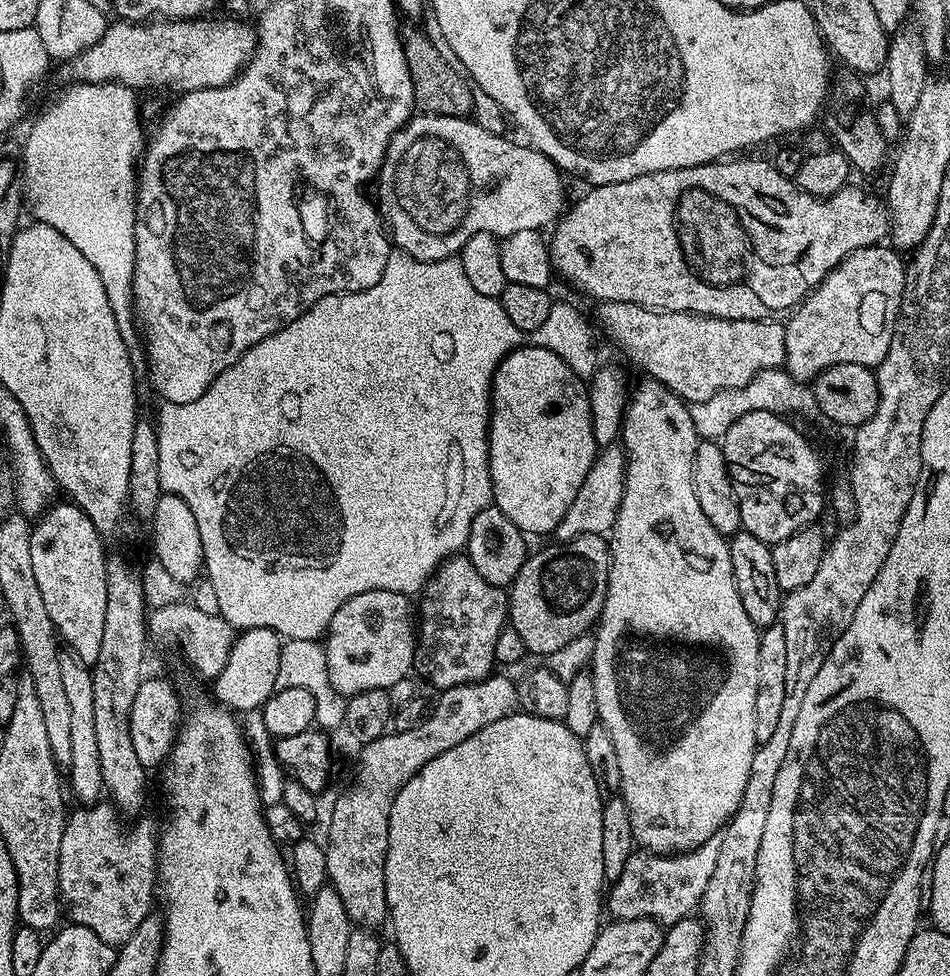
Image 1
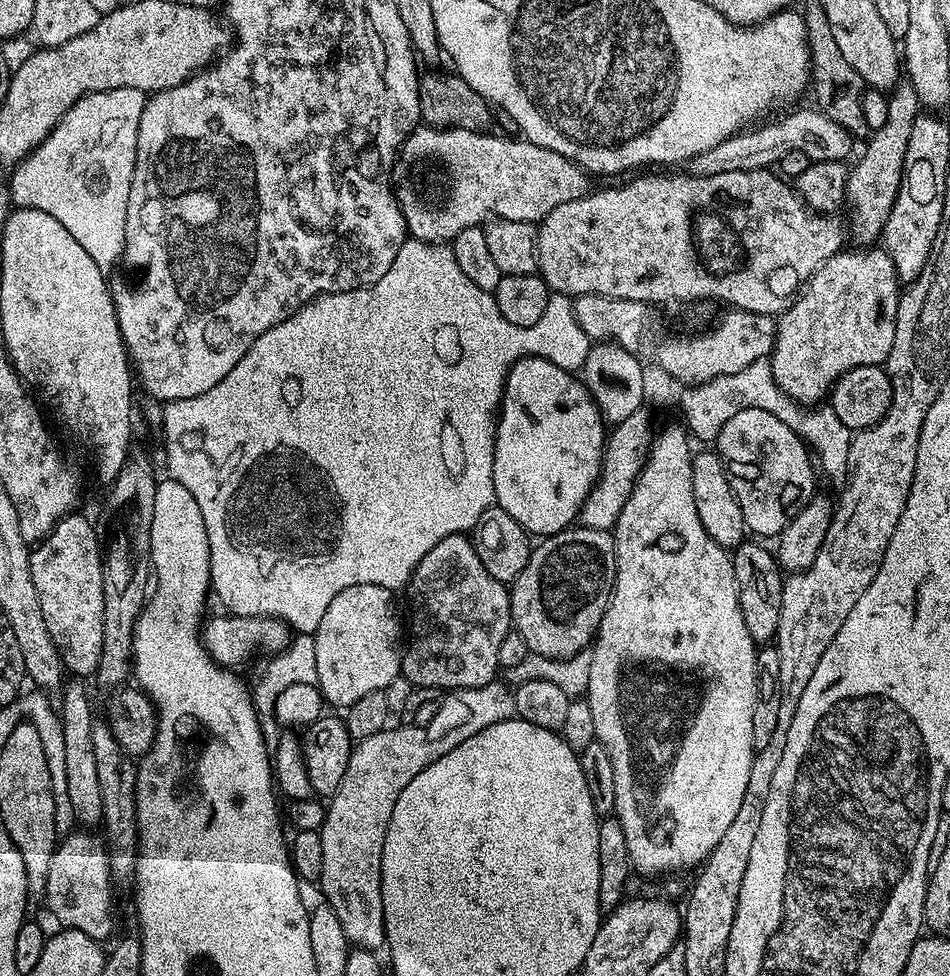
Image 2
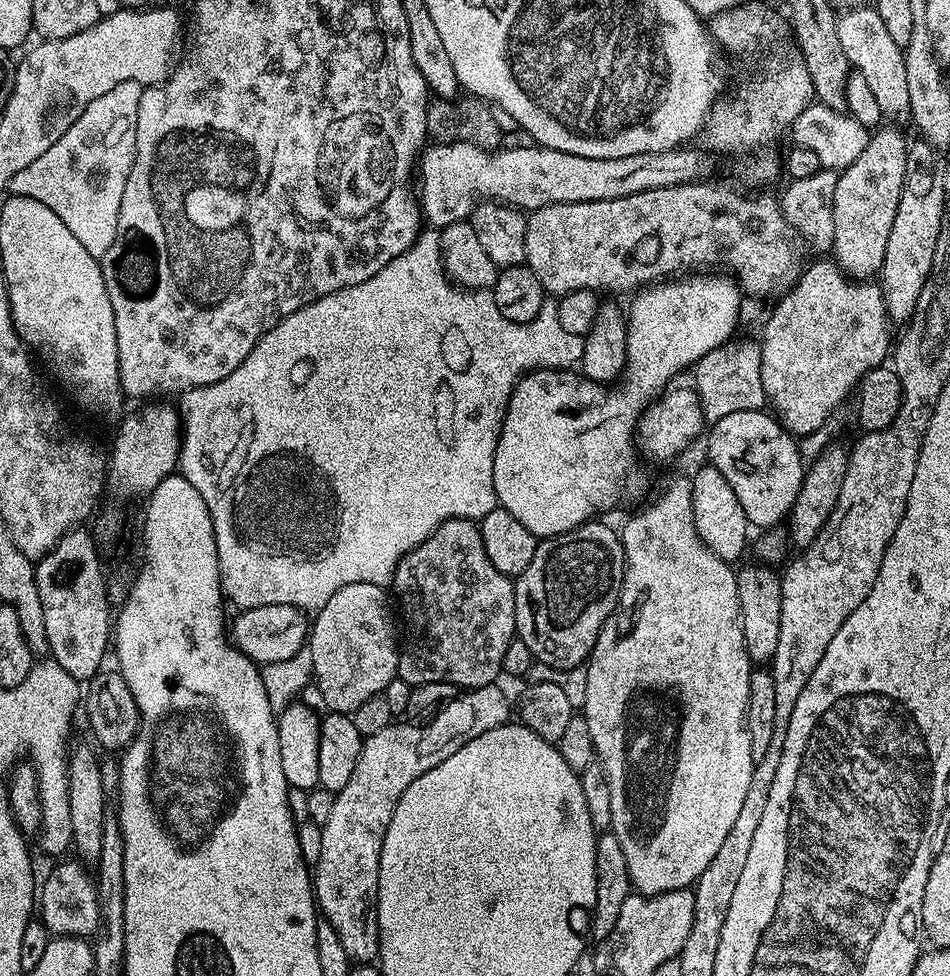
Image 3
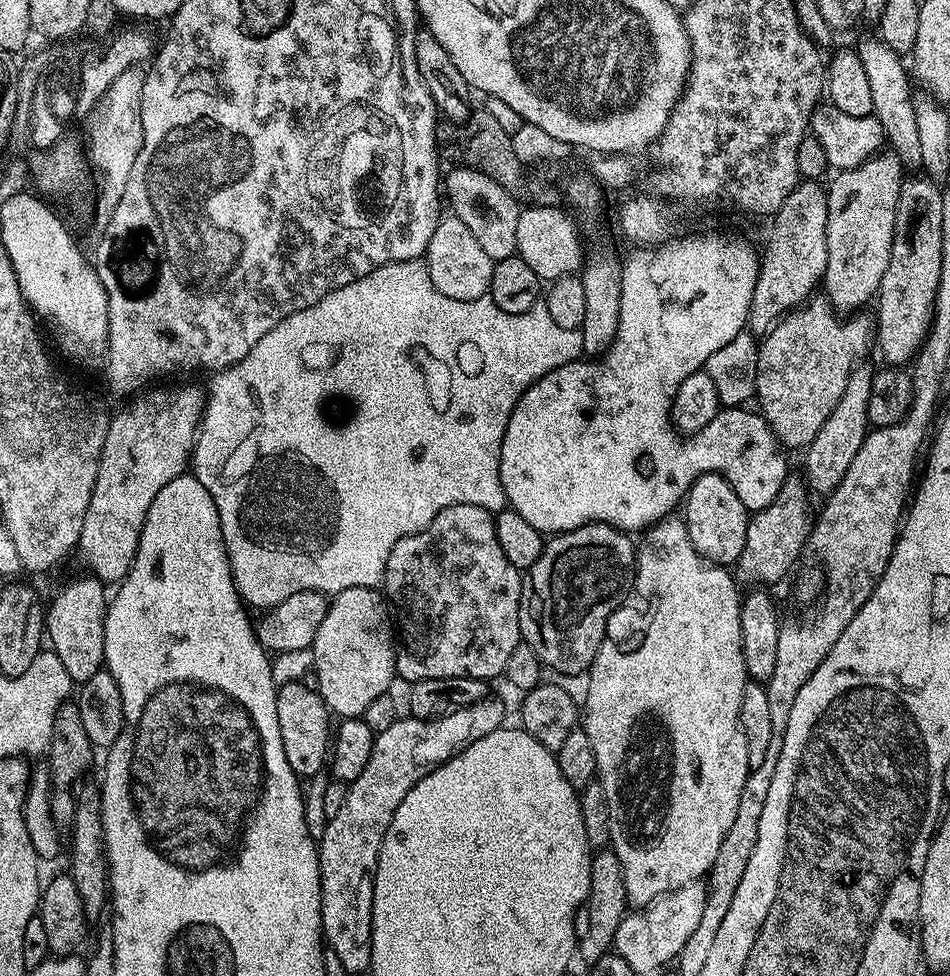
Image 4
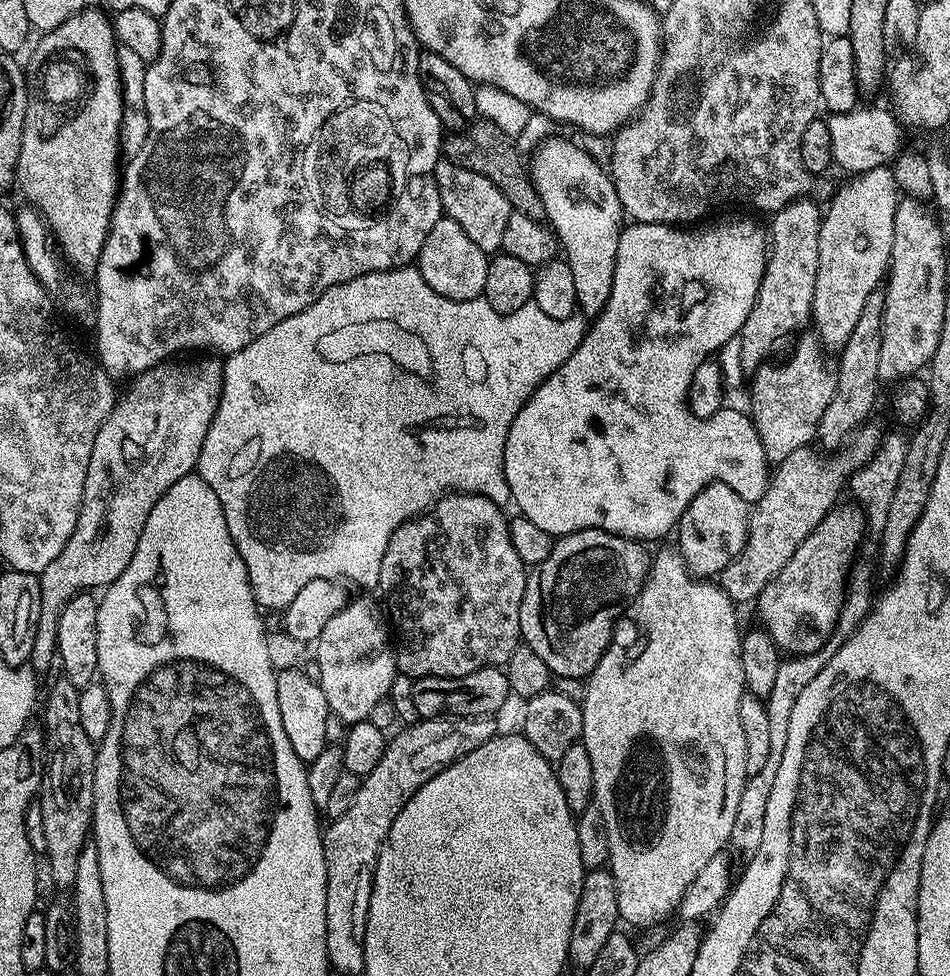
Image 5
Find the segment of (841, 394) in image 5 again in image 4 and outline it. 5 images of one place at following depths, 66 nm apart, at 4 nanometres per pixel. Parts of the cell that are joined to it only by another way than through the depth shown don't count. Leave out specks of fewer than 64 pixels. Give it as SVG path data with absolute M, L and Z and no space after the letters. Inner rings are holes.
M858 366L850 374L846 382L846 390L842 390L842 398L838 398L838 406L834 406L830 418L826 418L822 430L818 430L814 442L810 442L803 453L803 456L805 455L803 475L806 477L807 491L813 497L827 498L832 495L838 482L846 478L846 470L850 470L850 462L854 462L854 454L858 454L862 442L869 434L867 407L874 372L872 368L864 367Z

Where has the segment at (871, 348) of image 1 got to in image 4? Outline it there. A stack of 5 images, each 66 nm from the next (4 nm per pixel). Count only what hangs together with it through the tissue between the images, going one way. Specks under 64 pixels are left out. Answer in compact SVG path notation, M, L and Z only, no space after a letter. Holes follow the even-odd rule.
M816 294L804 301L803 305L798 308L793 308L791 312L784 315L783 318L777 320L775 326L766 333L766 335L759 341L756 350L756 390L755 403L760 403L758 407L759 415L764 417L766 423L770 426L770 430L776 435L777 440L785 449L800 448L799 450L807 449L810 442L814 442L814 438L818 434L818 430L822 430L822 426L826 422L826 418L830 418L830 414L834 410L834 406L838 406L838 398L842 398L842 390L846 390L846 382L850 378L850 374L861 363L860 360L868 352L868 347L871 349L874 344L874 320L871 315L860 316L862 314L852 314L847 318L841 318L834 311L831 304L823 295Z

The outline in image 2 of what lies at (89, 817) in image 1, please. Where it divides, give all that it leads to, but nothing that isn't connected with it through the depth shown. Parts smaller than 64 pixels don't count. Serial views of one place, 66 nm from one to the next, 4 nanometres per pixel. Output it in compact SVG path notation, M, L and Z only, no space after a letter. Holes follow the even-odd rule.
M76 830L61 839L56 846L56 853L50 862L50 874L46 882L43 899L48 900L48 908L57 920L57 925L64 928L82 930L98 942L112 932L112 923L116 920L116 904L112 901L114 885L112 871L108 861L106 844L99 835L91 836L91 831Z

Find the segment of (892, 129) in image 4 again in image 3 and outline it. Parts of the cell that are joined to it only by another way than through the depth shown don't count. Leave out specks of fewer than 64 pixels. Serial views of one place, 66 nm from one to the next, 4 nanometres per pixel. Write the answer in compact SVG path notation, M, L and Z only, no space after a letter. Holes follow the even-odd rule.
M865 6L841 11L836 17L836 26L838 28L838 42L842 42L842 51L845 52L849 65L858 74L862 74L862 78L866 78L866 83L869 84L870 90L874 93L874 98L878 101L881 117L888 119L889 116L892 119L889 121L892 122L900 122L896 120L907 121L909 119L910 97L909 83L906 82L904 49L898 46L898 42L894 42L894 38L890 38L886 26L882 23L882 18L878 18L875 7Z

